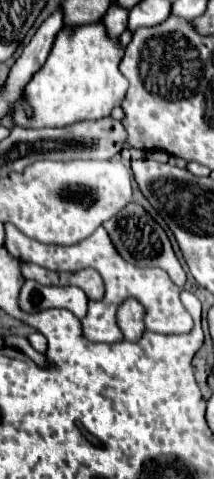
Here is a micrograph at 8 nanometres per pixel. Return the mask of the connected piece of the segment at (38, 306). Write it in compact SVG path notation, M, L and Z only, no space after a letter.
M24 281L18 295L18 307L24 313L40 313L58 307L82 319L88 309L88 297L78 287L44 287L36 281Z

